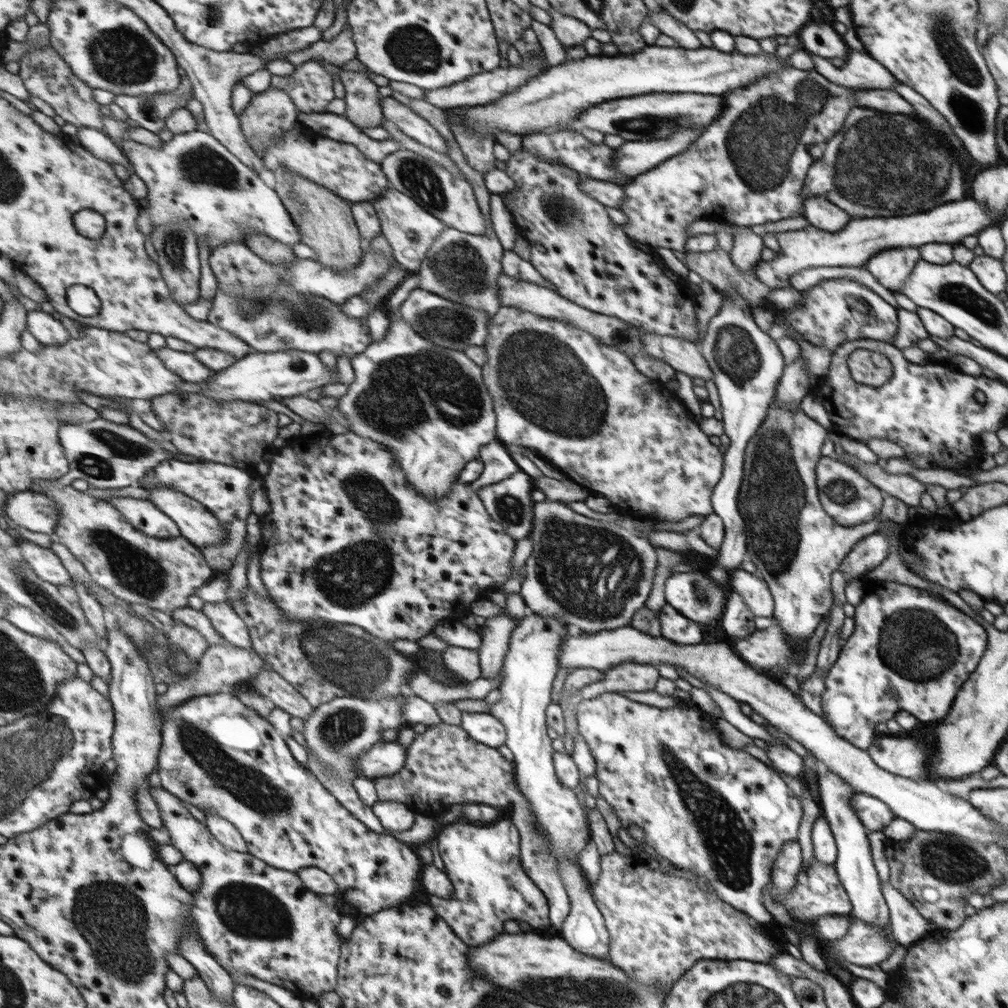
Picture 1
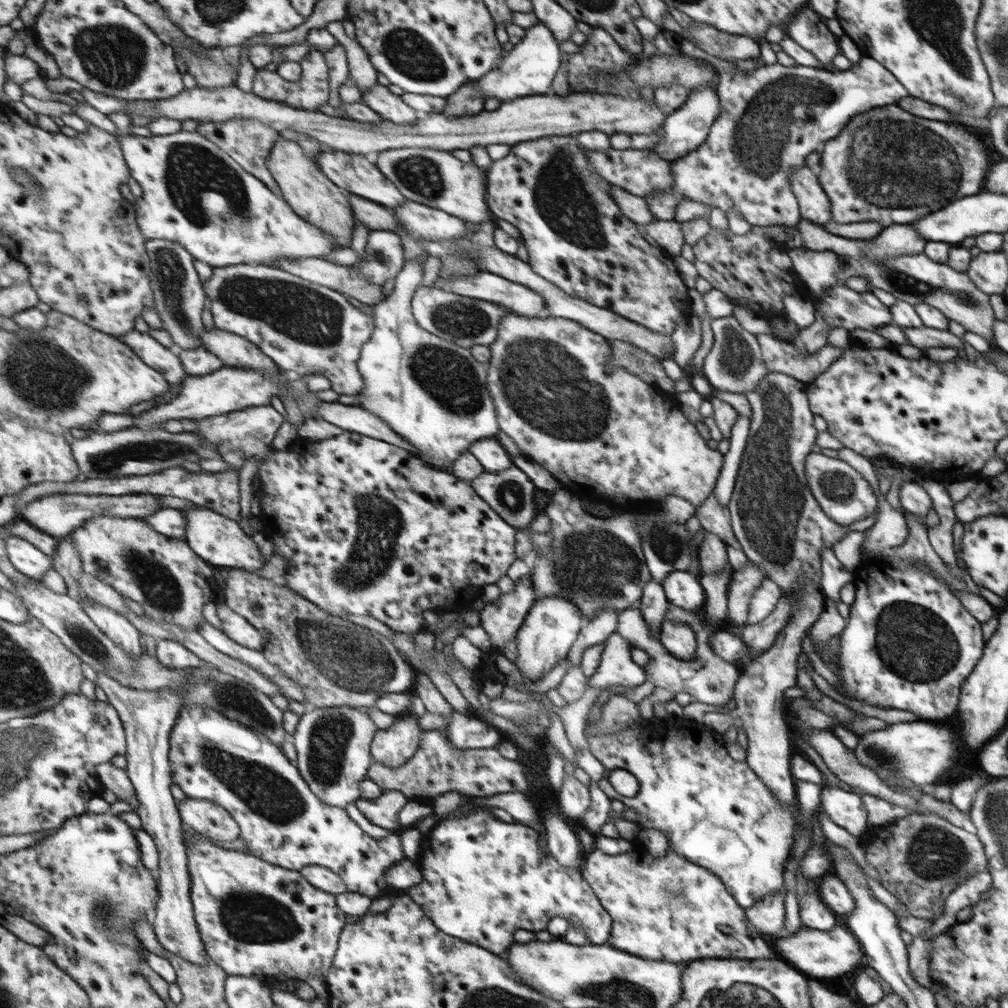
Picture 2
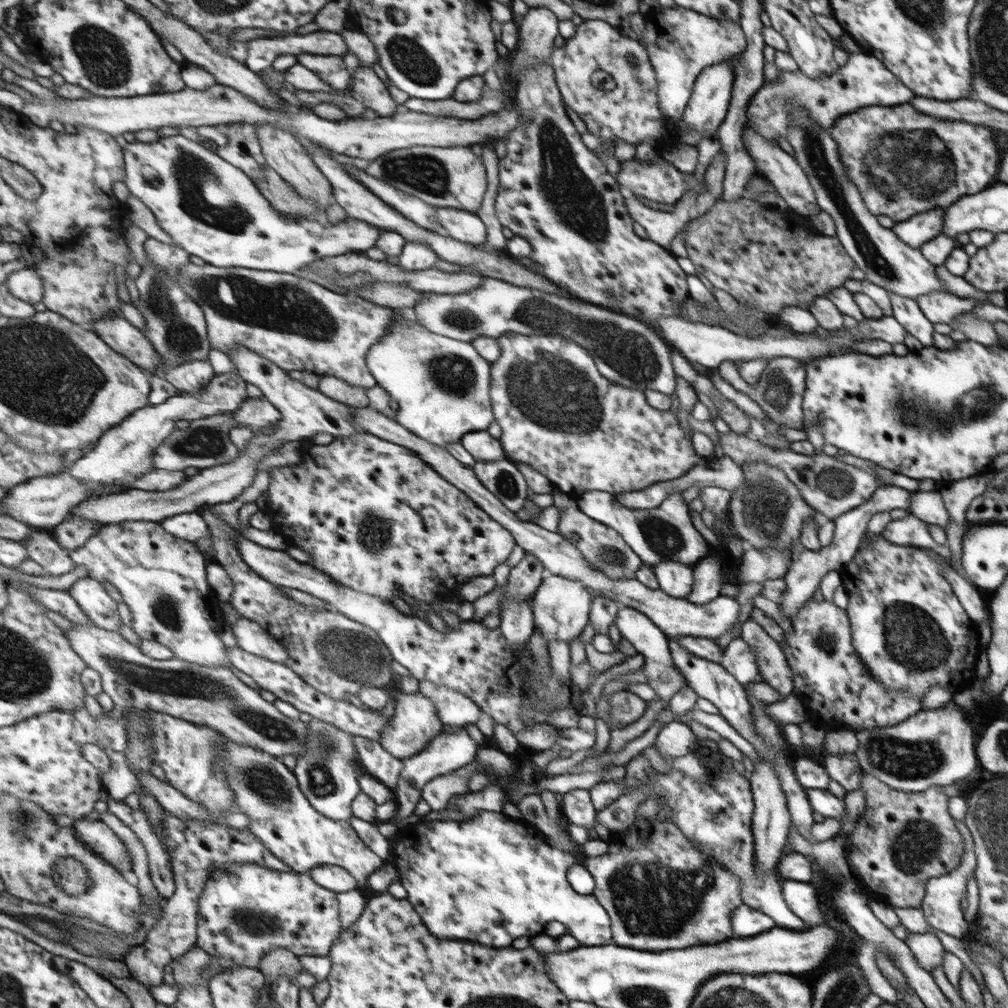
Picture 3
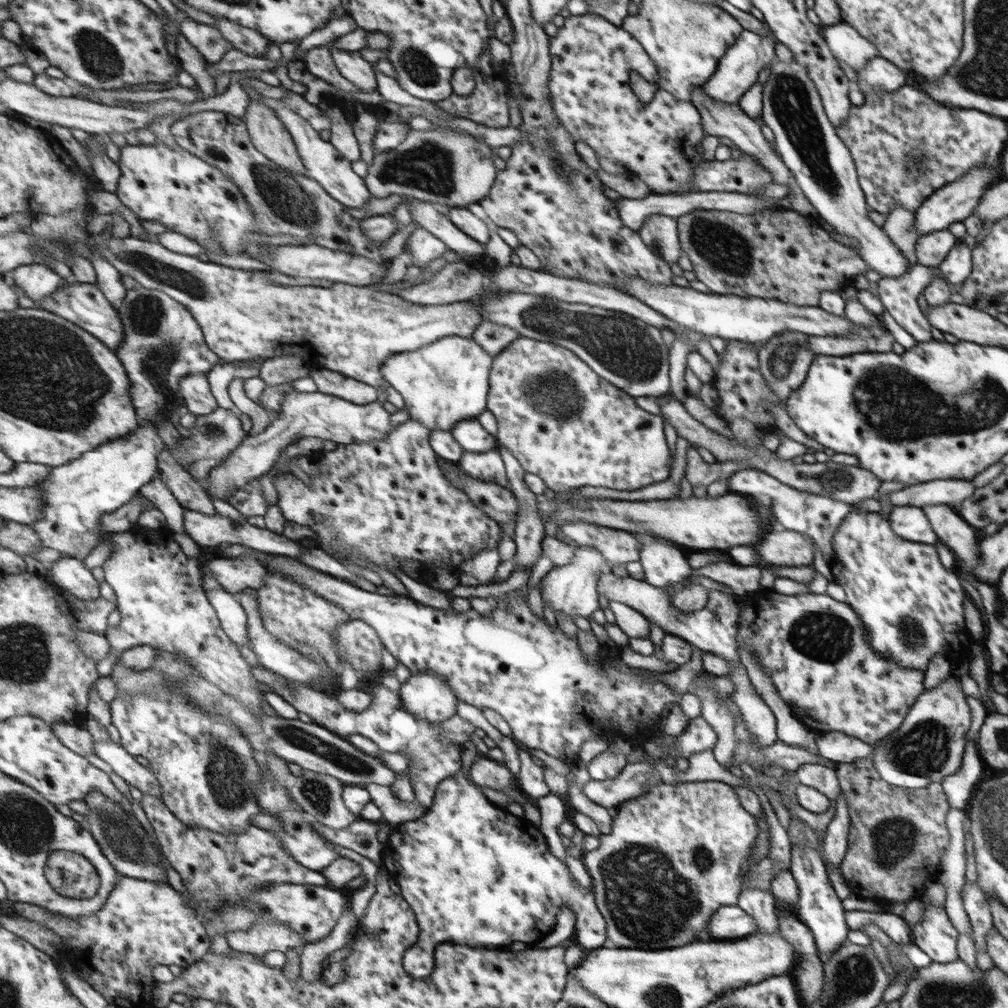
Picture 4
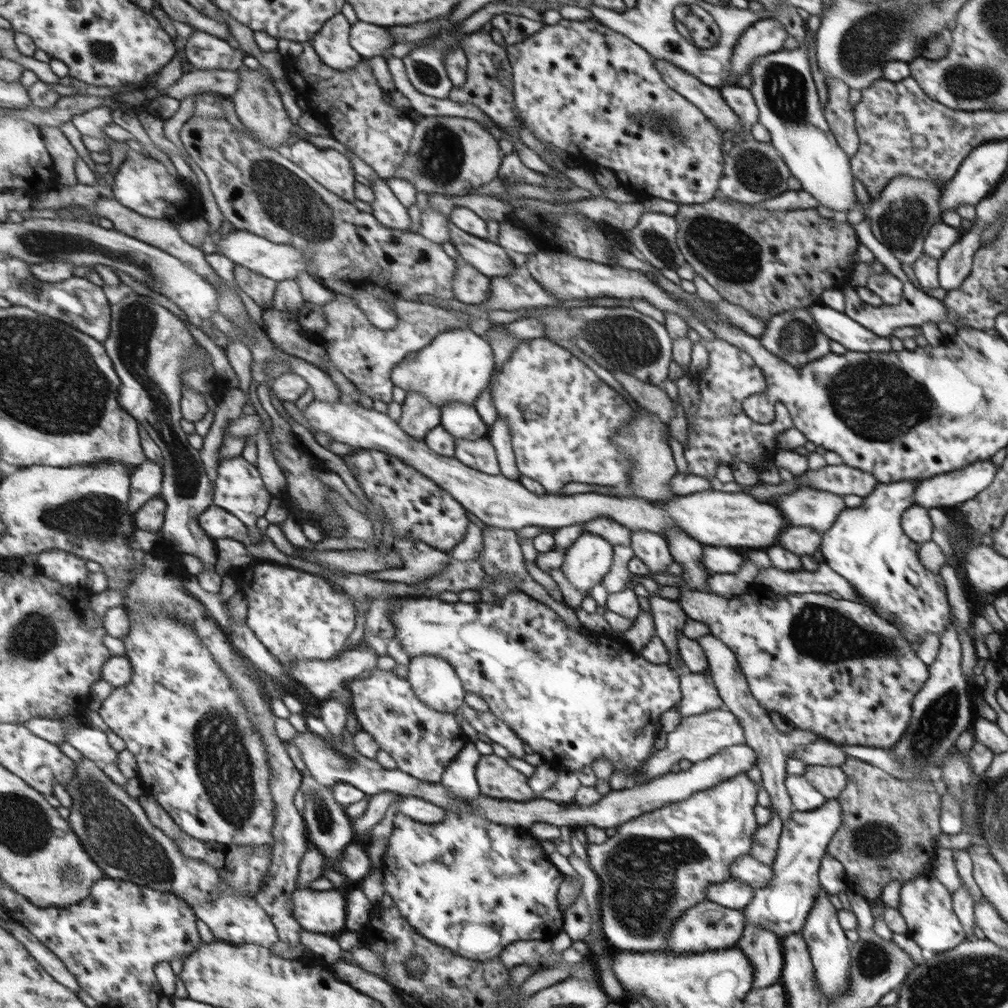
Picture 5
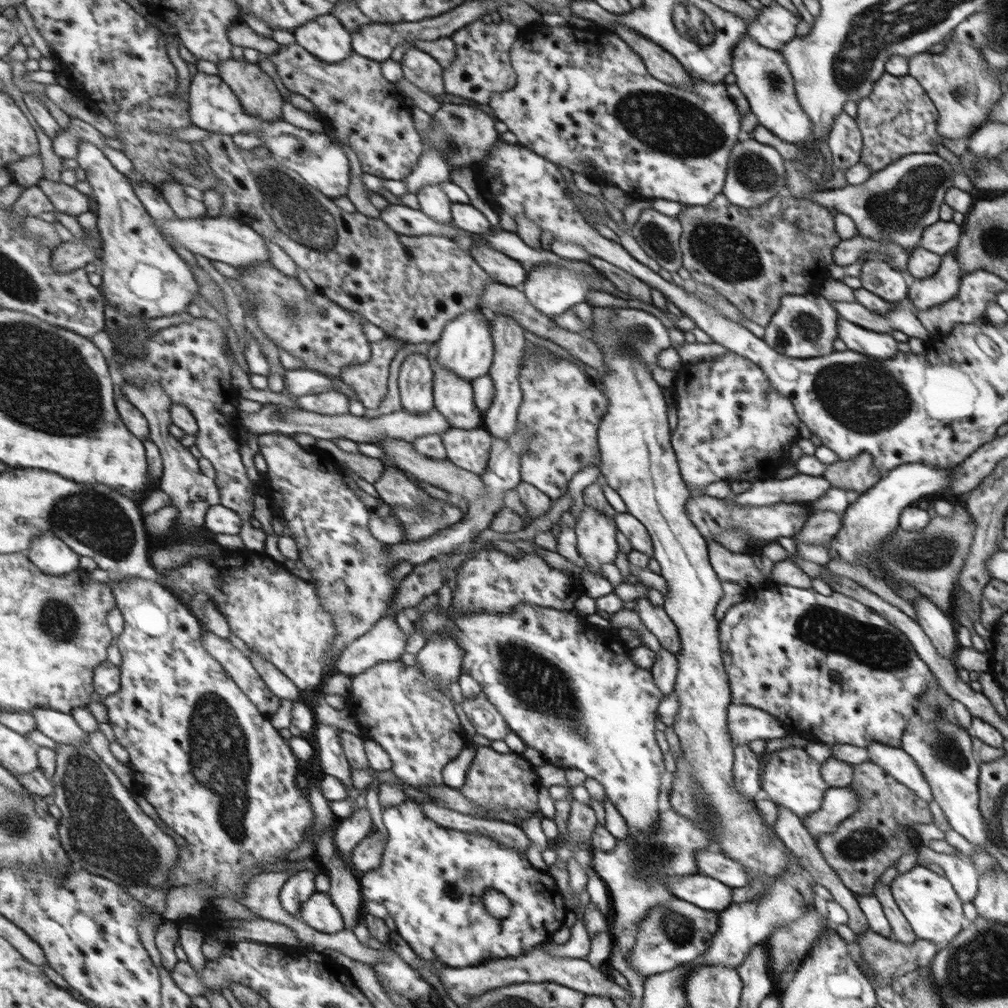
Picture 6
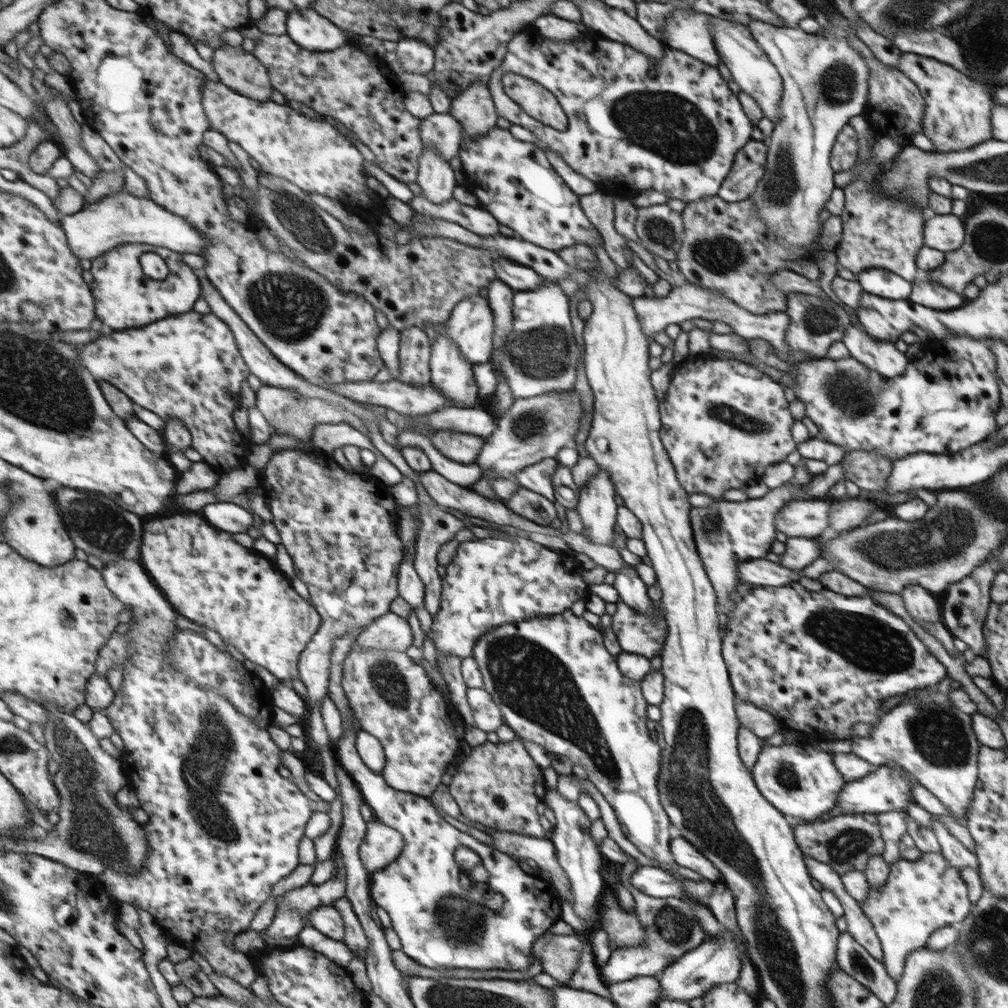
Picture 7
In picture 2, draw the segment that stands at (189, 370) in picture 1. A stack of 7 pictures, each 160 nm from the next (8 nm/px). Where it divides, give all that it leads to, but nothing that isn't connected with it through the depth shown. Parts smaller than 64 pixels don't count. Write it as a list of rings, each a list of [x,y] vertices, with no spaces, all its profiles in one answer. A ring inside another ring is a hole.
[[[133,329],[120,336],[131,349],[152,366],[161,371],[171,384],[179,386],[187,376],[185,365],[182,364],[179,352],[160,343],[152,334],[141,333]]]

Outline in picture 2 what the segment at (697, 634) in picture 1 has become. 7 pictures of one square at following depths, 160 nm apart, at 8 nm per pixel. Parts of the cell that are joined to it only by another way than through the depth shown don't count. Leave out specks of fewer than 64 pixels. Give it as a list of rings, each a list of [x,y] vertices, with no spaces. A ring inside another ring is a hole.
[[[665,619],[662,621],[660,643],[677,660],[690,661],[696,657],[696,630],[688,624]]]

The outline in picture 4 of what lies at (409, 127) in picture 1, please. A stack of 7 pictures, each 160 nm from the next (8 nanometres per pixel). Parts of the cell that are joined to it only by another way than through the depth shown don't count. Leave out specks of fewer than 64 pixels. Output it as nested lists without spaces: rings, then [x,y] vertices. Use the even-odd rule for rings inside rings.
[[[331,46],[331,52],[341,75],[364,92],[377,91],[377,76],[372,65],[373,60],[366,59],[360,51],[343,50]]]

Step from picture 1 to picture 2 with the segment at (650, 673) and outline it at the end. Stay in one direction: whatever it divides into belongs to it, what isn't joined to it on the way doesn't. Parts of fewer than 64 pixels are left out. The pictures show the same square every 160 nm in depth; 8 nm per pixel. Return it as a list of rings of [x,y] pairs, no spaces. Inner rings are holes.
[[[615,631],[605,640],[604,649],[600,654],[599,663],[588,680],[590,688],[617,689],[619,686],[639,686],[646,680],[643,668],[639,667],[629,657],[628,643]]]

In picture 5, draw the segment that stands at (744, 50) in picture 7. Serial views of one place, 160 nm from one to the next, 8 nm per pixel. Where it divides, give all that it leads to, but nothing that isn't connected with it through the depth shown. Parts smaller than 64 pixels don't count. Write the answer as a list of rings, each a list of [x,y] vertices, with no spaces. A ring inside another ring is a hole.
[[[805,34],[803,44],[793,50],[781,50],[756,58],[748,71],[752,83],[749,94],[756,102],[758,122],[770,134],[770,144],[783,159],[791,176],[800,184],[800,189],[818,200],[819,206],[833,210],[842,217],[853,208],[855,192],[853,177],[849,170],[849,156],[837,144],[827,119],[819,109],[819,98],[812,82],[807,61],[807,45],[811,34]]]

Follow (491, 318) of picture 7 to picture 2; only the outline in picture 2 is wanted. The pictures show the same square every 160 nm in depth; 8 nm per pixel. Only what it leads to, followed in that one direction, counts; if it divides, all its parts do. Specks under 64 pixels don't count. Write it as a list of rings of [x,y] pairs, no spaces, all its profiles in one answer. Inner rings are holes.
[[[421,259],[407,260],[403,270],[395,278],[393,292],[387,296],[385,300],[382,300],[374,307],[376,310],[376,329],[374,330],[372,337],[364,344],[362,355],[359,360],[360,373],[364,375],[366,385],[361,392],[358,392],[358,394],[360,394],[360,403],[357,403],[356,405],[368,410],[369,412],[374,412],[377,416],[381,417],[383,421],[387,422],[393,431],[401,435],[405,441],[413,442],[413,447],[415,447],[419,453],[423,453],[425,457],[429,457],[429,462],[426,463],[427,466],[439,470],[451,470],[456,465],[457,459],[459,459],[465,452],[470,451],[477,441],[492,437],[496,438],[497,434],[500,433],[500,423],[496,403],[493,400],[488,385],[489,364],[479,362],[471,349],[459,346],[454,342],[449,342],[444,338],[439,338],[436,334],[431,334],[431,332],[425,330],[424,327],[420,325],[414,315],[412,300],[416,290],[421,286],[424,277],[424,266],[420,262]]]

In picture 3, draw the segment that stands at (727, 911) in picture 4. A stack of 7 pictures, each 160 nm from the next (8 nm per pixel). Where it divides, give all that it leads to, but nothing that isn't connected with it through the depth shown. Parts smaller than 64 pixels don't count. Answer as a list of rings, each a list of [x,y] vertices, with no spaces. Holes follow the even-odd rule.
[[[741,903],[729,917],[733,937],[753,937],[774,928],[773,920]]]

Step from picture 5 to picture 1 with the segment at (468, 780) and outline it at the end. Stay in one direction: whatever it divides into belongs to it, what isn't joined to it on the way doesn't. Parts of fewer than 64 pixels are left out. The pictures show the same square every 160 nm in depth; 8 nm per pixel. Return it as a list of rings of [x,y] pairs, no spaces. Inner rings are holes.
[[[516,819],[496,822],[462,820],[439,828],[437,839],[443,870],[453,881],[455,892],[451,899],[425,893],[423,900],[471,948],[495,942],[503,936],[505,922],[513,918],[529,922],[536,930],[552,925],[548,896],[523,870],[521,835]]]

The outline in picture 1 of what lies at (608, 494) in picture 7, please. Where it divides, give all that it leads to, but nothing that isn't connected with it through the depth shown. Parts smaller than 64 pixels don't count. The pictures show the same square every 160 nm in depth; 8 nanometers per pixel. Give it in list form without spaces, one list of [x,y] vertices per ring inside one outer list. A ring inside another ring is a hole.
[[[529,613],[528,616],[520,620],[520,624],[517,626],[517,628],[513,631],[511,640],[510,640],[510,647],[509,652],[507,653],[504,667],[502,668],[502,674],[504,676],[504,679],[497,687],[498,691],[501,693],[500,697],[501,699],[491,704],[489,707],[490,714],[493,714],[497,720],[501,720],[503,724],[506,726],[506,729],[508,730],[508,740],[506,741],[506,745],[514,752],[516,763],[516,772],[518,773],[516,778],[517,781],[519,781],[520,790],[523,791],[525,798],[527,799],[527,802],[531,804],[532,808],[532,814],[534,814],[534,818],[538,820],[536,824],[540,826],[540,830],[546,834],[546,838],[550,840],[550,844],[552,844],[552,853],[554,856],[554,860],[556,861],[556,871],[557,871],[557,860],[560,860],[560,858],[564,858],[564,856],[568,856],[572,862],[578,863],[578,858],[581,853],[581,850],[583,848],[587,848],[585,844],[589,842],[589,829],[591,828],[588,825],[588,816],[585,816],[585,810],[581,808],[581,804],[577,802],[577,796],[575,796],[575,792],[571,790],[570,788],[567,788],[564,783],[560,781],[556,777],[555,773],[555,763],[553,762],[553,757],[555,754],[555,751],[553,750],[553,740],[549,738],[549,734],[547,734],[547,706],[551,704],[552,702],[552,690],[553,690],[553,679],[556,675],[556,672],[558,671],[558,664],[557,662],[557,653],[560,652],[560,646],[564,642],[564,638],[568,637],[569,634],[573,631],[572,627],[567,625],[567,622],[564,622],[564,619],[558,620],[558,618],[549,618],[547,616],[541,616],[540,614],[534,614]]]

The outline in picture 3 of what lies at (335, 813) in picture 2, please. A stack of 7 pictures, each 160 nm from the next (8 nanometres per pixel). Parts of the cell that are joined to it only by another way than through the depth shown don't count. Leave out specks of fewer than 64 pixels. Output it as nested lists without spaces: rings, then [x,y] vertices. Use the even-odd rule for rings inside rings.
[[[231,739],[226,742],[224,748],[226,749],[224,757],[220,758],[220,768],[224,770],[226,780],[236,794],[236,810],[249,817],[249,829],[262,844],[297,873],[309,872],[323,865],[343,866],[357,879],[361,888],[367,888],[370,876],[384,865],[385,860],[369,848],[350,821],[336,821],[318,811],[312,802],[309,802],[304,790],[301,790],[295,770],[289,768],[280,758],[259,747]]]

